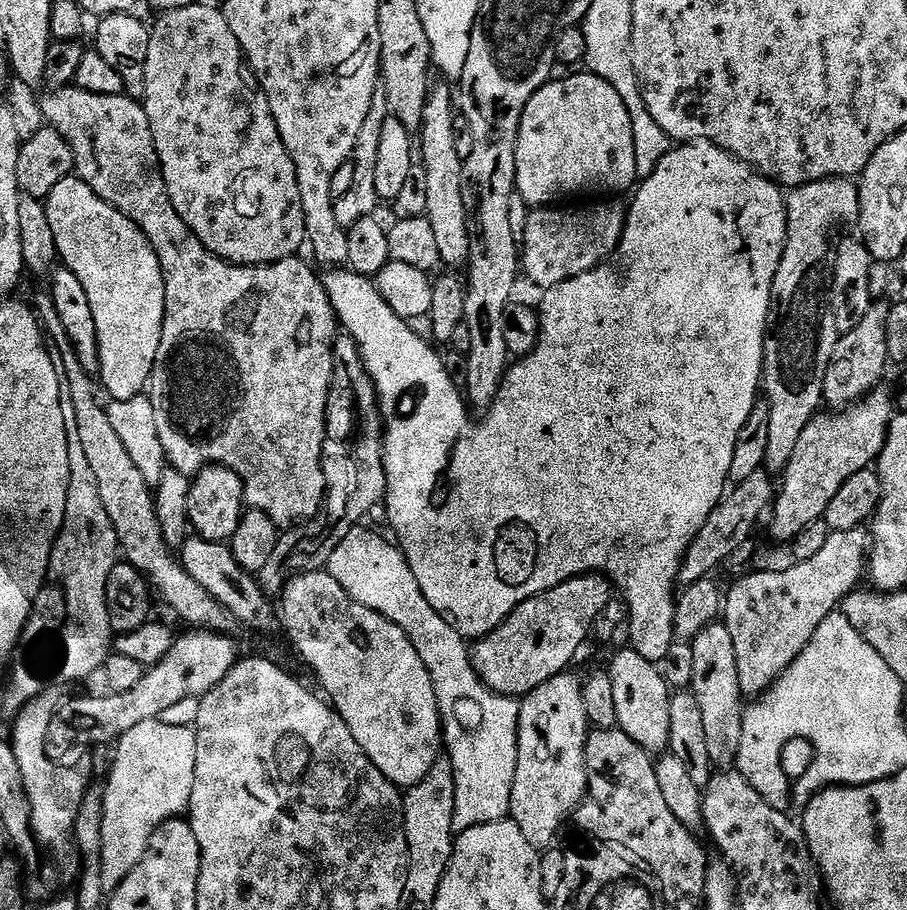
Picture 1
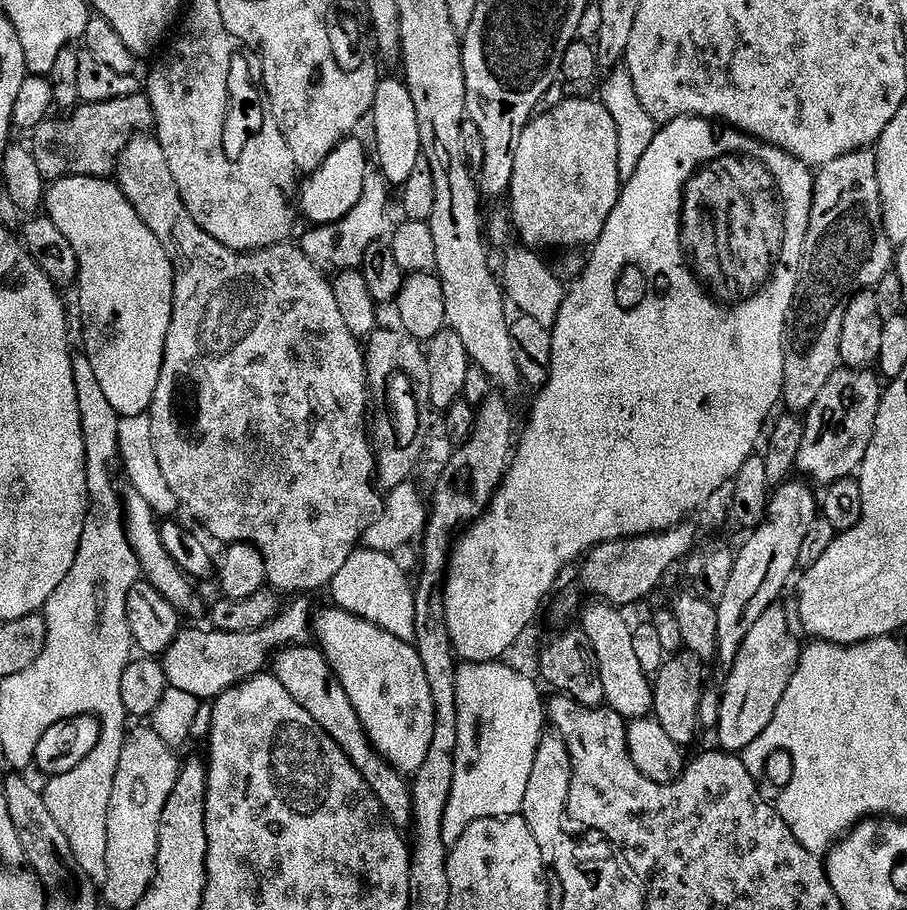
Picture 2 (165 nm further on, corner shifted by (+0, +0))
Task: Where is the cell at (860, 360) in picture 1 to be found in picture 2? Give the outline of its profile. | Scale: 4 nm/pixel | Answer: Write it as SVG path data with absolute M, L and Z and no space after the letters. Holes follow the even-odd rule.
M841 366L834 374L830 374L826 386L822 386L818 398L814 398L814 406L810 406L803 417L802 446L798 450L796 459L796 468L801 472L799 475L809 476L804 478L811 481L813 485L827 486L859 473L860 464L866 458L866 450L870 450L870 442L874 438L874 426L878 418L881 395L882 380L875 371Z

